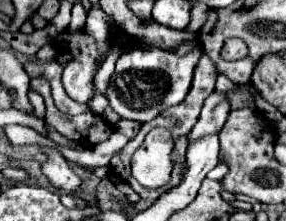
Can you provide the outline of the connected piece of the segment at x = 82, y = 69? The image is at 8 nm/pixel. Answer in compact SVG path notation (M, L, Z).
M65 30L59 38L73 38L73 60L63 68L63 88L77 100L87 102L93 94L93 70L97 66L99 50L85 30Z

